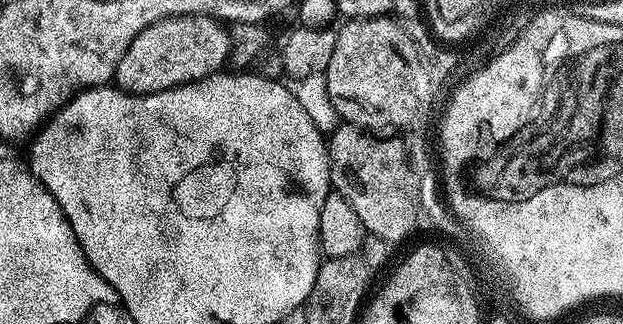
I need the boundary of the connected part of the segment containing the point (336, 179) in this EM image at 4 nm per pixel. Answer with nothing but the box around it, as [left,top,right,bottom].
[328,124,414,241]

